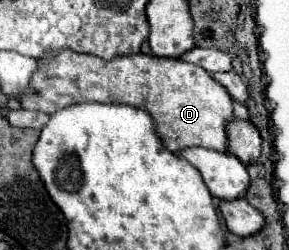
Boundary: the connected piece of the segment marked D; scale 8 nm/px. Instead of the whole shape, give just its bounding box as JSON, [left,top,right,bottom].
[20,51,234,153]

